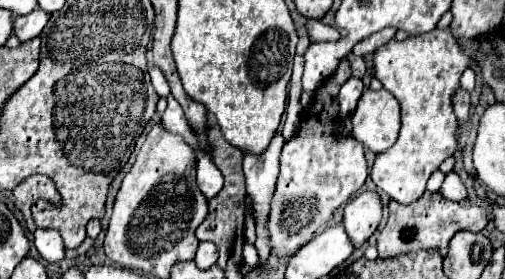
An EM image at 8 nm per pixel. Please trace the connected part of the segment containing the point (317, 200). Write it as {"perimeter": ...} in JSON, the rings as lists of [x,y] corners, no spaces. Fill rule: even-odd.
{"perimeter":[[[344,58],[338,70],[316,90],[316,102],[304,112],[298,136],[282,148],[280,176],[272,198],[272,218],[268,222],[272,230],[272,250],[282,260],[310,242],[314,232],[328,224],[334,210],[348,202],[354,190],[366,182],[368,170],[362,144],[354,138],[336,138],[336,94],[350,76],[350,64]],[[342,182],[346,184],[346,192],[336,192]]]}

